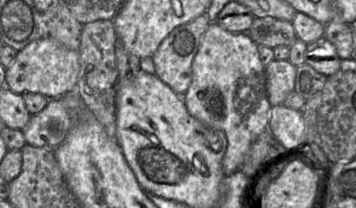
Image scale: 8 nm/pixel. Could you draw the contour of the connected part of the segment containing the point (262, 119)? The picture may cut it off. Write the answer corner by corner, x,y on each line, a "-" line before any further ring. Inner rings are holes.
211,22
201,37
199,49
192,63
192,81
181,96
190,115
205,126
225,133
228,146
222,160
225,176
241,167
251,144
268,129
271,104
266,93
266,72
261,63
258,45
246,33
232,33

